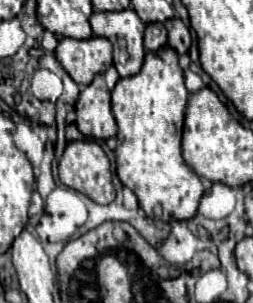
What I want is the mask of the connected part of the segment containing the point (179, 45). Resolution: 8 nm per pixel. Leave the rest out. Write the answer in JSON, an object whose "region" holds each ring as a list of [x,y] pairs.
{"region":[[[176,17],[176,19],[168,19],[164,23],[166,31],[168,31],[168,45],[178,53],[184,55],[190,49],[190,31],[188,27]]]}

